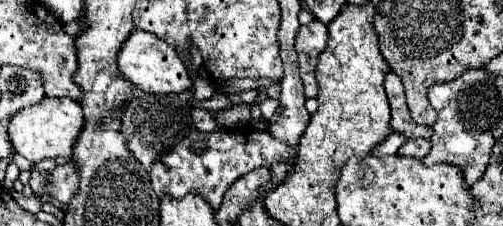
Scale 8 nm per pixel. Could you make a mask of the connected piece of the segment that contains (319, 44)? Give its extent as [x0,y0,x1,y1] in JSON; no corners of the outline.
[295,20,327,98]

